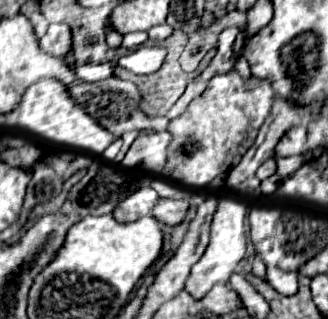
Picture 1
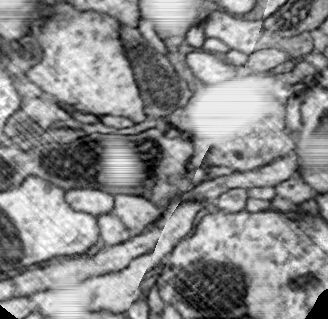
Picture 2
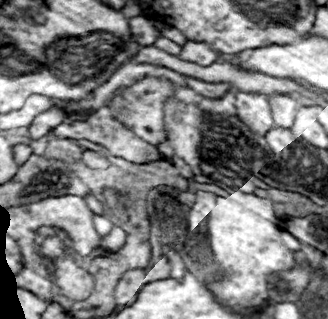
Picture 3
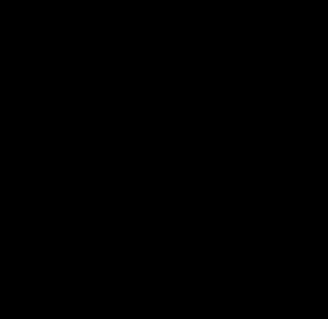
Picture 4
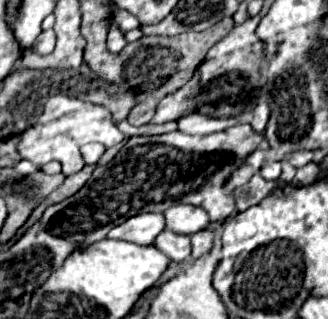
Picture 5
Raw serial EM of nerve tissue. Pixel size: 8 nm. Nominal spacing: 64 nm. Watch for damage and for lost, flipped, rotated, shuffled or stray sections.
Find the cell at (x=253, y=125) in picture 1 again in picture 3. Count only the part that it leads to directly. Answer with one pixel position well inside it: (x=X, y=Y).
(x=140, y=106)

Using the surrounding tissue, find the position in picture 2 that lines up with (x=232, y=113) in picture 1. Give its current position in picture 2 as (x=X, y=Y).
(x=261, y=128)

